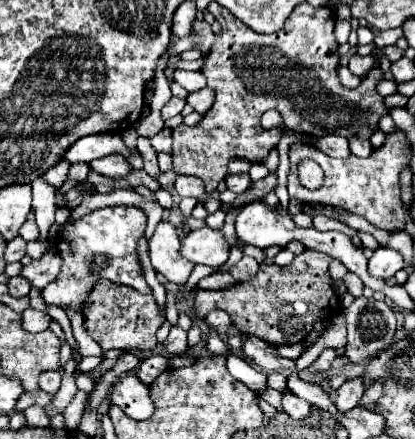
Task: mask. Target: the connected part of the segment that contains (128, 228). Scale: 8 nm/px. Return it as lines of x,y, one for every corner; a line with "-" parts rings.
110,206
94,210
76,222
68,222
56,238
56,250
62,256
62,268
54,282
50,282
42,296
48,304
58,308
72,308
82,314
88,302
88,292
96,286
100,278
108,278
114,284
126,284
140,294
152,294
150,286
140,274
136,242
144,236
146,214
134,206

